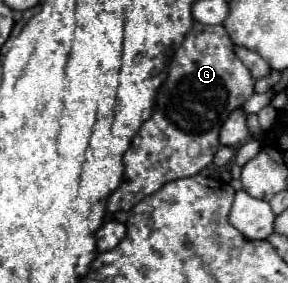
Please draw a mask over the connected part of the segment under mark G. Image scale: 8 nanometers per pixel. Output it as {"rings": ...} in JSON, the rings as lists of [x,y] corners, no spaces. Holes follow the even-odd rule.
{"rings":[[[195,23],[183,45],[175,51],[169,75],[159,89],[151,119],[147,119],[127,149],[125,175],[119,189],[107,199],[107,211],[131,211],[143,197],[159,191],[165,183],[197,175],[213,161],[219,149],[219,129],[231,111],[239,109],[253,95],[255,79],[233,53],[233,43],[223,25]],[[197,137],[199,151],[189,149]],[[189,153],[197,153],[191,157]]]}

